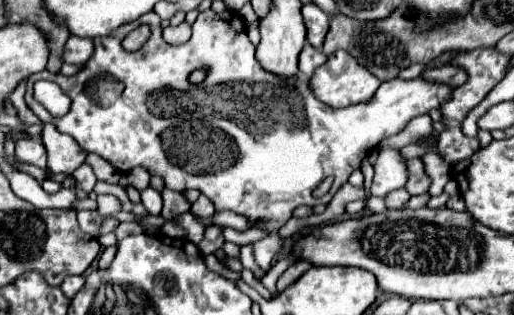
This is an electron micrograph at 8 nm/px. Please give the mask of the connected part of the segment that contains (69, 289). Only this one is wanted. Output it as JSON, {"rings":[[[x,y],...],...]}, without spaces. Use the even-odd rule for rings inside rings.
{"rings":[[[79,275],[79,277],[67,277],[63,283],[61,283],[61,291],[67,295],[67,299],[73,299],[73,295],[83,287],[85,279]]]}

